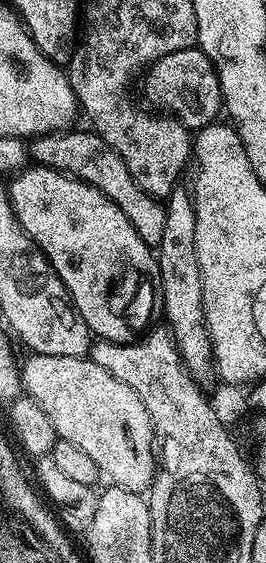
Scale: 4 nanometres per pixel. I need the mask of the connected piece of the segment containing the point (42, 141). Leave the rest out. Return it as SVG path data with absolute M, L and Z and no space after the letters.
M67 128L53 134L31 137L28 142L29 157L37 165L59 170L98 189L116 204L116 208L120 208L120 212L124 212L124 216L128 216L128 224L136 228L140 240L144 240L146 246L157 248L160 240L164 240L165 205L148 192L144 192L140 184L136 184L136 180L132 180L132 172L128 172L122 157L99 134L89 129L86 129L87 131L78 129Z

